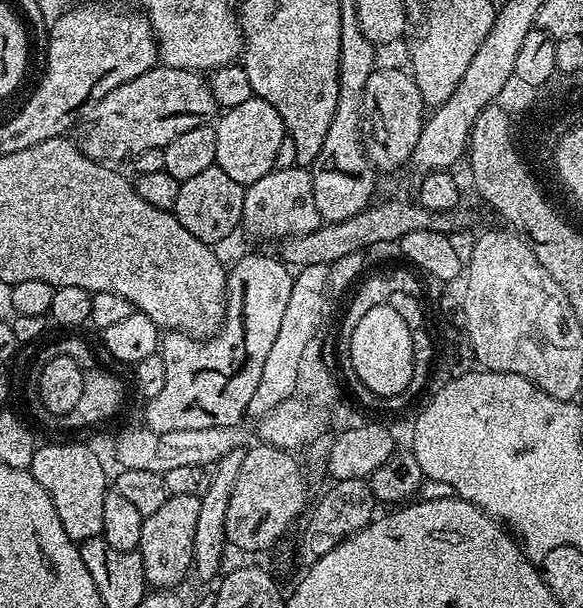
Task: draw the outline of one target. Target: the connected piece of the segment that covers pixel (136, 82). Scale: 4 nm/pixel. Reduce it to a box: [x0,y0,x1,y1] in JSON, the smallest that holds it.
[72,67,219,163]

